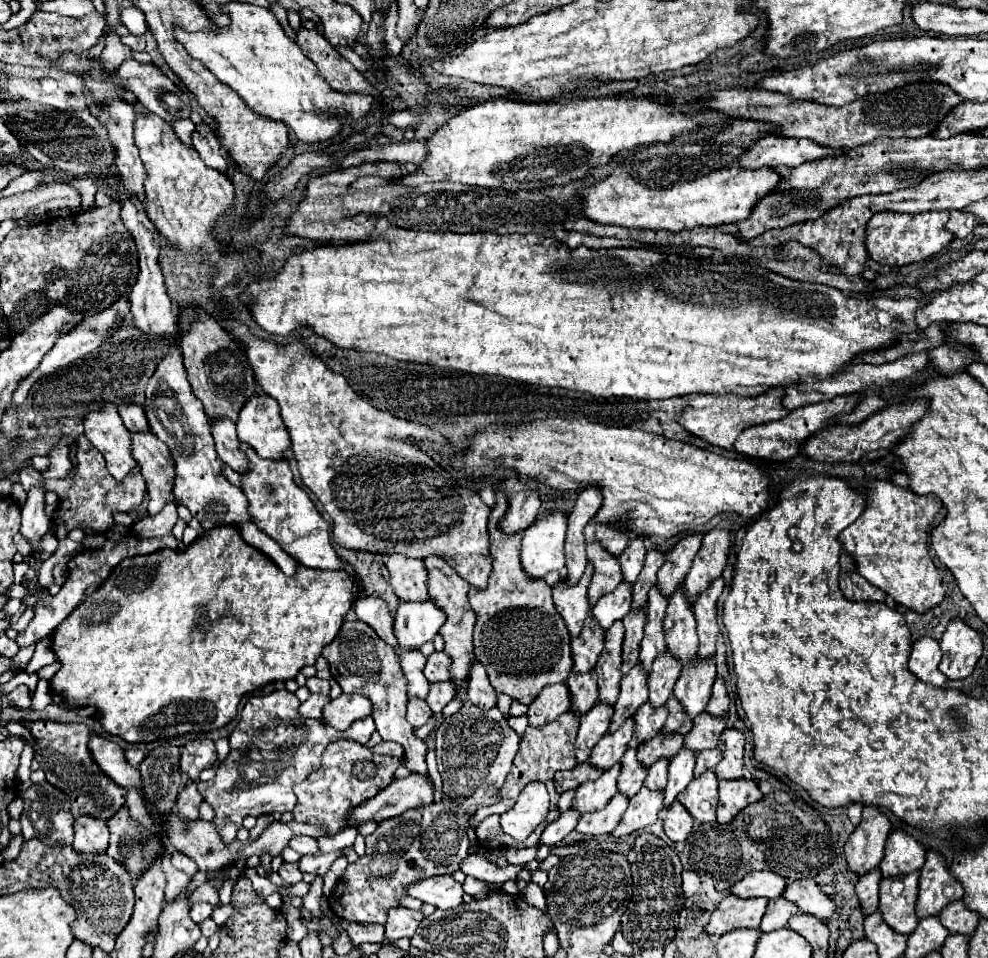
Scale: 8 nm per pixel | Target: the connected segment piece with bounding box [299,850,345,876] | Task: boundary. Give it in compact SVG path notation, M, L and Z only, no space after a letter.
M337 850L337 852L329 852L329 854L313 854L313 856L303 856L301 860L299 860L299 868L303 870L303 872L311 872L311 874L317 874L317 876L323 876L329 868L331 868L331 864L339 858L339 856L343 856L345 852L343 850Z

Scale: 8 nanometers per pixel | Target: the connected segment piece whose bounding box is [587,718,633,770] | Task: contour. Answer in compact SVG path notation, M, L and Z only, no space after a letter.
M627 718L617 732L605 734L601 738L601 742L593 748L593 754L589 756L587 762L599 770L609 770L623 758L631 738L633 738L633 718Z

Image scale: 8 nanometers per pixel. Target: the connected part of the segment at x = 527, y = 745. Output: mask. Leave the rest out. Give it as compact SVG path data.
M565 712L561 714L557 720L541 726L541 728L533 728L529 726L521 744L519 744L519 752L515 756L515 762L511 766L511 772L507 774L507 780L505 780L505 786L501 788L501 798L513 798L513 794L519 794L523 790L523 784L529 784L529 782L545 782L547 790L549 790L549 796L551 796L551 814L549 818L545 820L545 824L541 824L537 828L537 832L541 834L545 830L545 826L549 822L553 822L561 812L557 810L557 800L559 800L559 794L553 790L553 774L557 770L569 770L569 768L575 768L575 758L573 758L573 742L577 738L577 726L579 726L579 716L577 714L571 714L571 712Z

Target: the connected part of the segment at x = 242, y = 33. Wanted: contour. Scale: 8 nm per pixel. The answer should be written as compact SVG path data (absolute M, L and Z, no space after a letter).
M227 2L221 6L221 12L231 18L231 24L225 28L215 26L209 32L185 32L175 26L173 32L193 58L203 62L219 82L233 88L255 114L281 120L299 140L311 144L333 138L345 126L345 122L333 118L333 114L349 112L353 114L353 122L357 122L371 112L375 98L371 94L341 94L331 90L317 74L313 62L301 52L295 40L285 34L267 8Z

